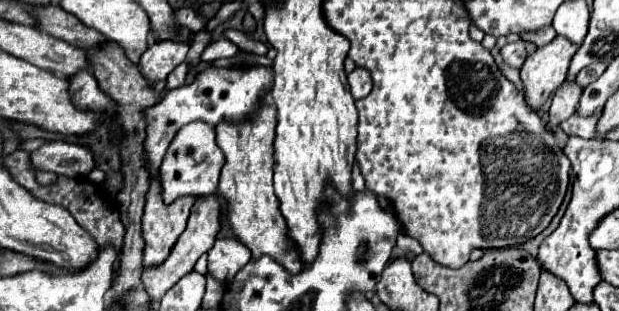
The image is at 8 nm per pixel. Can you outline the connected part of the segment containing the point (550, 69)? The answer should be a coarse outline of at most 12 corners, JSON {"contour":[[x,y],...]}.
{"contour":[[557,36],[521,68],[525,102],[539,110],[565,82],[575,44]]}

